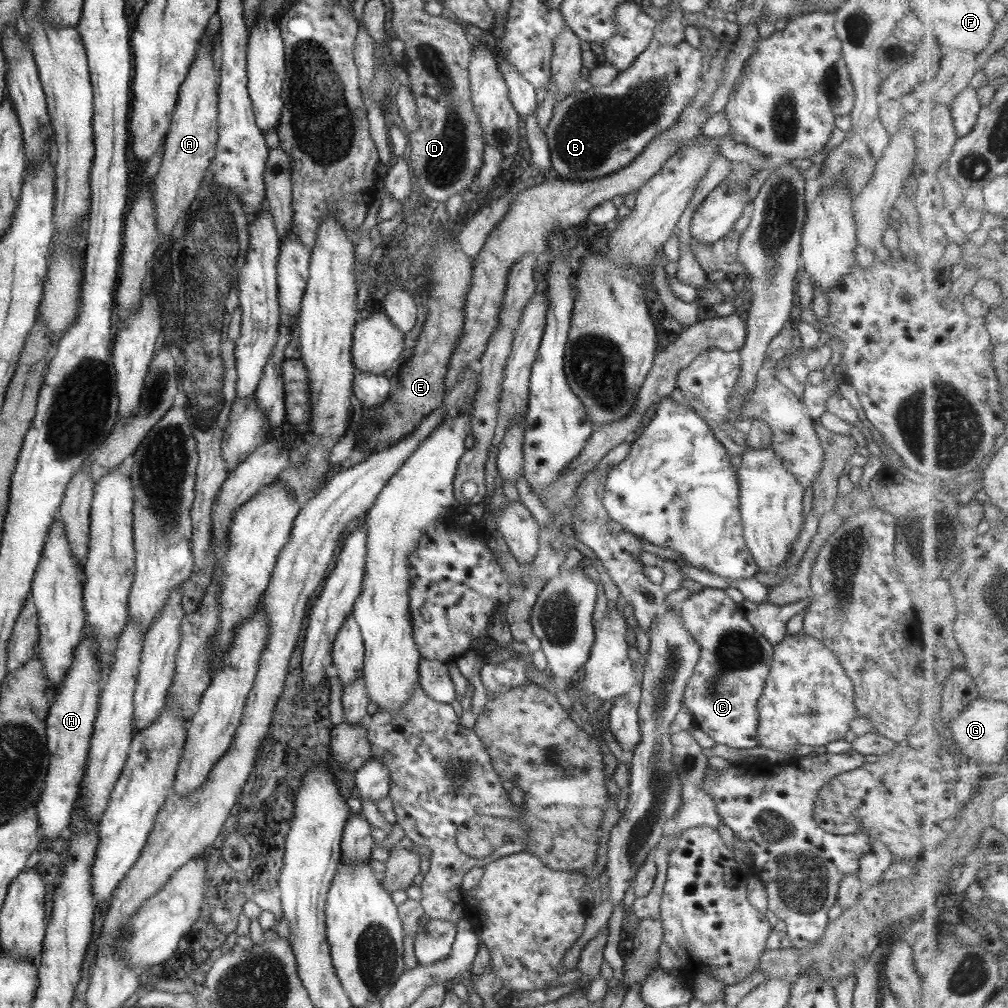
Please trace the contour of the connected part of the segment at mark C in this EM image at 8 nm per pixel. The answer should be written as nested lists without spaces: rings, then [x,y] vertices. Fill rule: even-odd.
[[[702,588],[697,594],[689,595],[689,598],[677,604],[675,610],[678,611],[685,631],[699,646],[697,662],[682,694],[682,706],[689,709],[693,724],[716,744],[738,749],[757,746],[756,705],[769,672],[772,645],[755,633],[747,623],[741,607],[732,602],[722,590]]]

